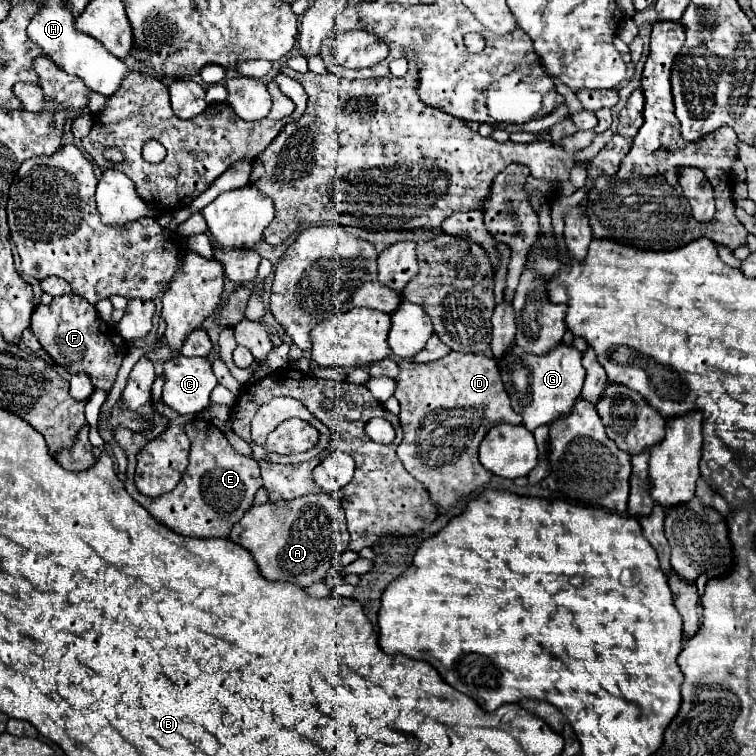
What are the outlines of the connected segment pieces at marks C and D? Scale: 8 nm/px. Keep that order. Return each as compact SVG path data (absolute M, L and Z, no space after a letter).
M172 356L164 364L162 400L178 414L196 414L210 404L216 376L206 358Z
M450 352L442 360L434 360L428 364L400 360L398 368L400 374L394 378L394 396L400 400L402 406L400 424L404 430L404 440L400 442L396 454L402 460L404 468L426 486L432 504L438 510L448 510L456 502L468 498L474 490L482 488L482 484L488 484L492 478L492 472L488 472L478 460L478 446L486 432L500 422L522 424L522 416L516 414L510 406L510 398L504 390L496 362L492 358L486 358L484 354Z

